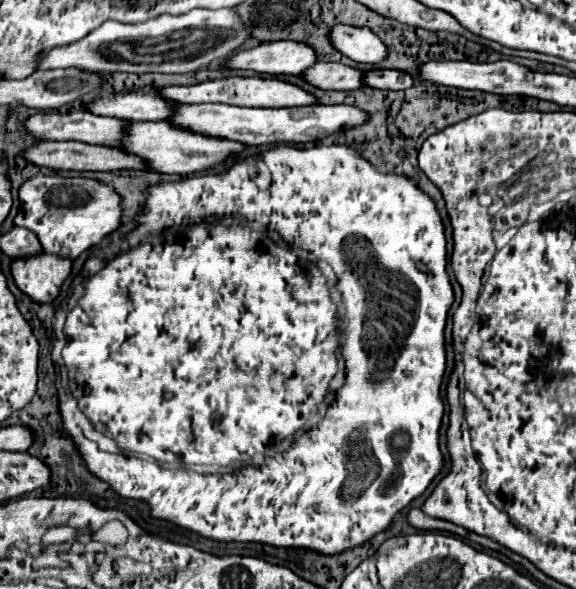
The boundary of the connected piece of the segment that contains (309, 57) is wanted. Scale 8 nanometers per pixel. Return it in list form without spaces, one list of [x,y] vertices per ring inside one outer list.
[[[272,41],[234,53],[224,67],[250,69],[264,75],[300,75],[312,63],[316,63],[316,53],[306,43]]]

